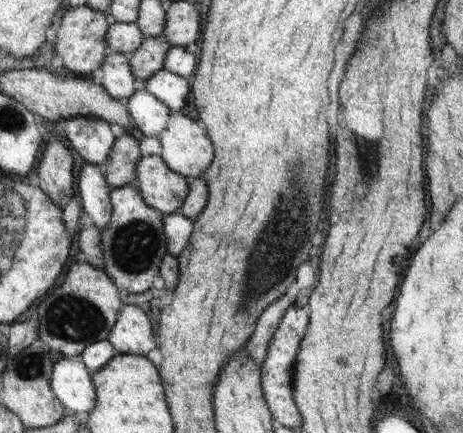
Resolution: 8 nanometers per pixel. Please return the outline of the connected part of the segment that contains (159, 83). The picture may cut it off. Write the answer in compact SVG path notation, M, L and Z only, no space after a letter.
M166 69L159 70L148 77L144 81L144 90L152 92L171 111L184 108L191 93L188 78L178 76Z

